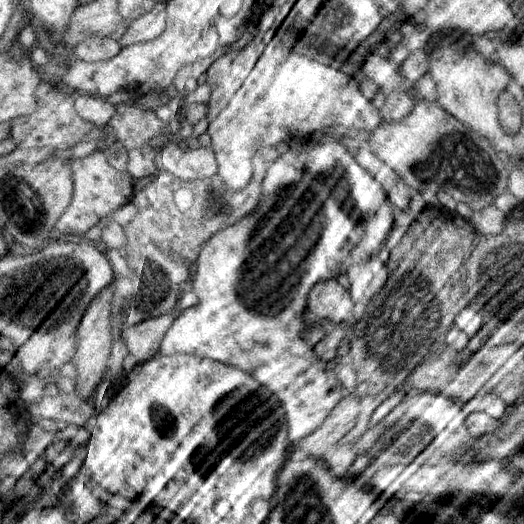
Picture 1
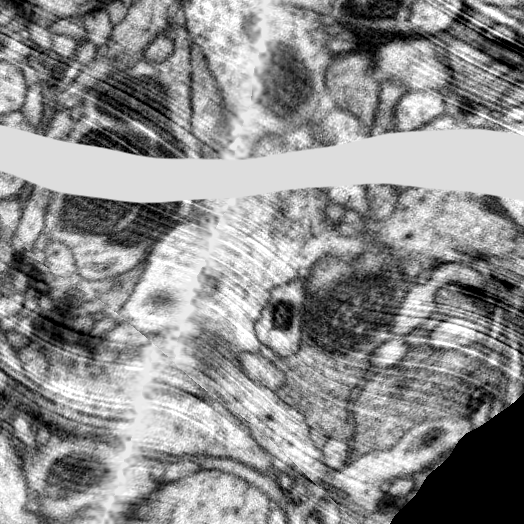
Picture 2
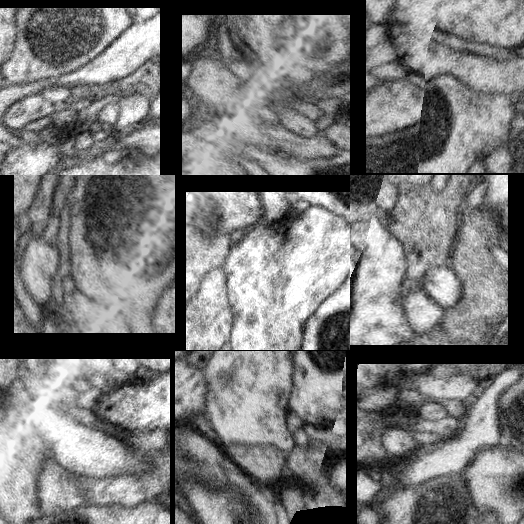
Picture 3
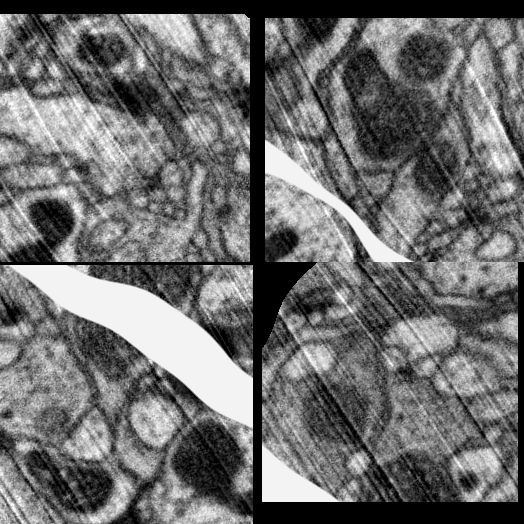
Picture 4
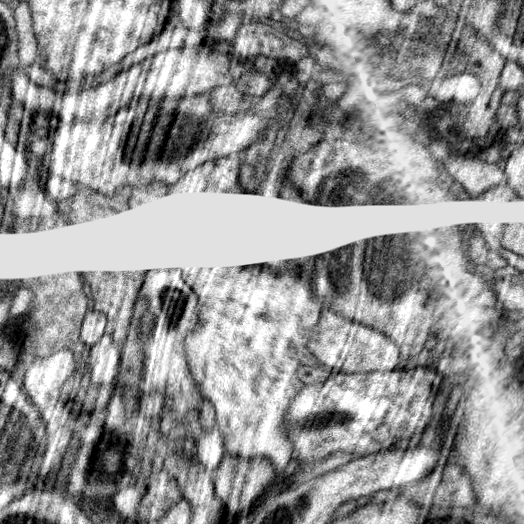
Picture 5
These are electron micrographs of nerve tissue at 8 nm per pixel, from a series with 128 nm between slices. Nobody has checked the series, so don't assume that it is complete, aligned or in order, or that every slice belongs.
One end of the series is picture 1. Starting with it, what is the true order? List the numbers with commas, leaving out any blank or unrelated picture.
1, 4, 2, 5, 3

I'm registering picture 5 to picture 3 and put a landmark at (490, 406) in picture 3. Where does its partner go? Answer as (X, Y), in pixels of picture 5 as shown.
(67, 442)

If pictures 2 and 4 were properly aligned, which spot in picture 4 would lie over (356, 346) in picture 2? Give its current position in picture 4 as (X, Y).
(390, 475)

